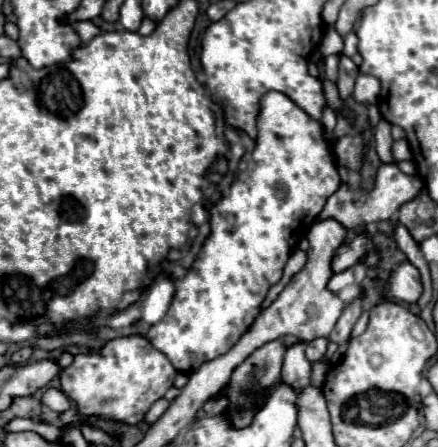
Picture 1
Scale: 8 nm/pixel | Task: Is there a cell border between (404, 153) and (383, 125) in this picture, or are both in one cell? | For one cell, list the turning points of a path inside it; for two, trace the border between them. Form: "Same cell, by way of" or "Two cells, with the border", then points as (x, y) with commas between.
Two cells, with the border (395, 140), (392, 143), (391, 148), (392, 157), (394, 157), (395, 162)

